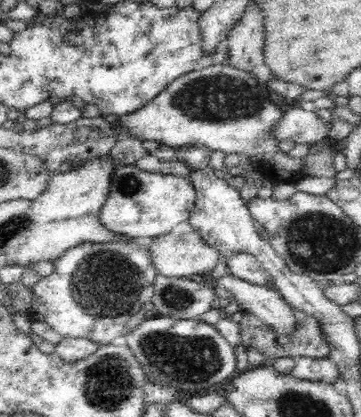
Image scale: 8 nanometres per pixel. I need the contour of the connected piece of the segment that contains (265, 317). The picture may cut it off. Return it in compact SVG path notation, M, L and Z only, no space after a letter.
M228 272L222 278L218 278L217 283L218 286L225 288L225 290L230 290L229 294L234 296L243 312L255 314L264 324L272 326L280 334L291 333L293 331L293 326L297 319L294 313L292 313L292 308L272 286L254 284L235 277L232 273Z

